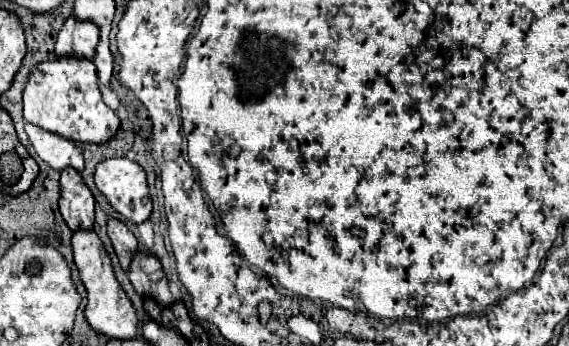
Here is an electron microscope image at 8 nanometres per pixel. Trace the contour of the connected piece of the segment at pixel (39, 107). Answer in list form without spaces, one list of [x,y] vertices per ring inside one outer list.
[[[76,56],[40,62],[40,66],[30,72],[24,88],[24,118],[78,144],[108,142],[120,128],[116,112],[102,102],[94,64],[88,58]]]

